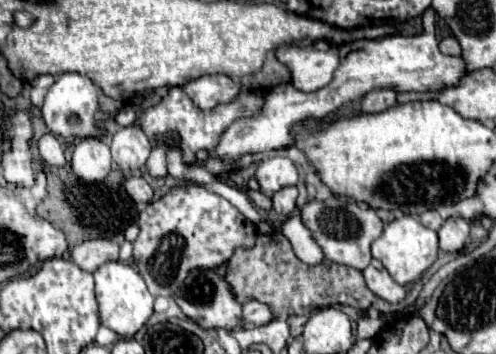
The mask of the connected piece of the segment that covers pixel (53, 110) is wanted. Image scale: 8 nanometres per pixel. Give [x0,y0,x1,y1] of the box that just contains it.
[42,73,100,139]

